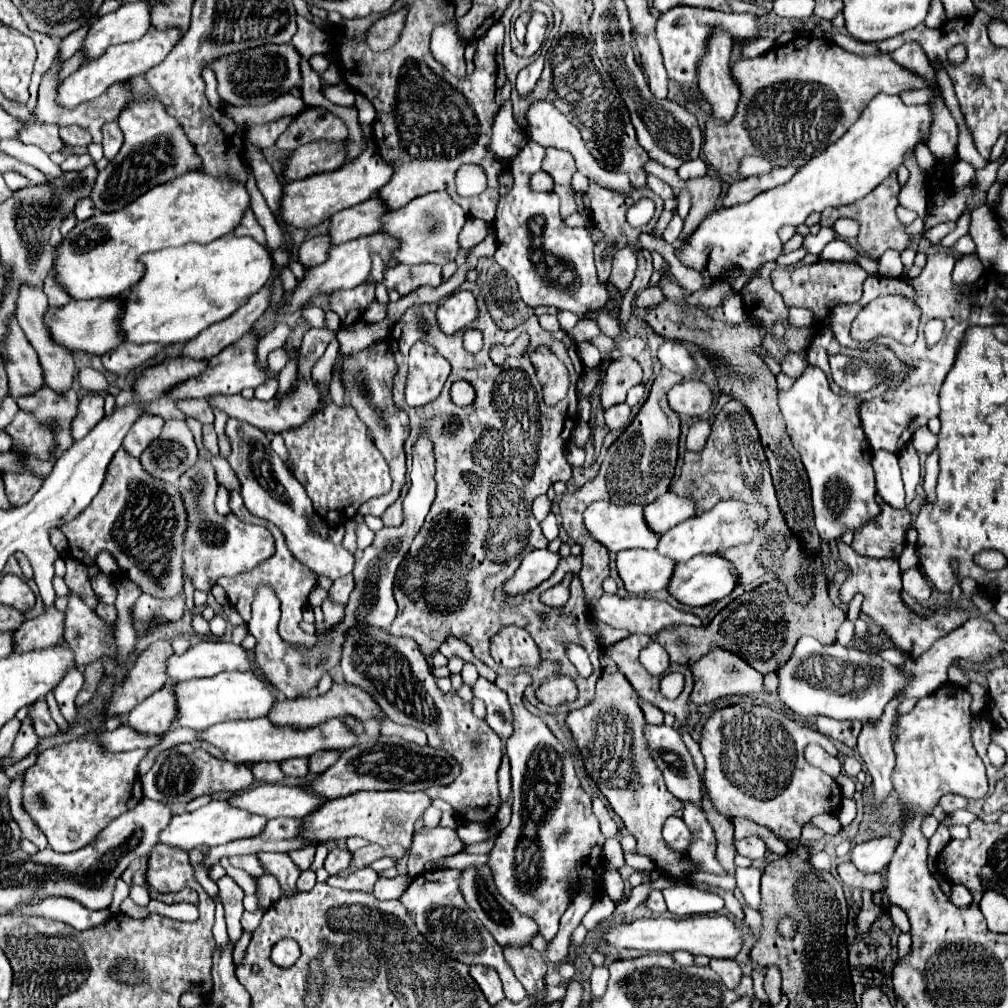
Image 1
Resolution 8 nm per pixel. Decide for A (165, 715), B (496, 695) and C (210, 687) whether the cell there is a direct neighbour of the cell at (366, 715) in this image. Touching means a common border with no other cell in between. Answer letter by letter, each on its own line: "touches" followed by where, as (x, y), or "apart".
A: apart
B: apart
C: touches (273, 705)

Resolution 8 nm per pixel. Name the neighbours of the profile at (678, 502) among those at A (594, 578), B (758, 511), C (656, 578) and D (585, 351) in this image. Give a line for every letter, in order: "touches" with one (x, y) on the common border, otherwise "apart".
A: touches (656, 498)
B: touches (678, 523)
C: apart
D: apart

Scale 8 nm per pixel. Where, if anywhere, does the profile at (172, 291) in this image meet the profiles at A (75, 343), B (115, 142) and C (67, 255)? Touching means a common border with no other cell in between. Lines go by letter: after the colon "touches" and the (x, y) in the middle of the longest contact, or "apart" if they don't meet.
A: touches (121, 319)
B: apart
C: touches (169, 247)

